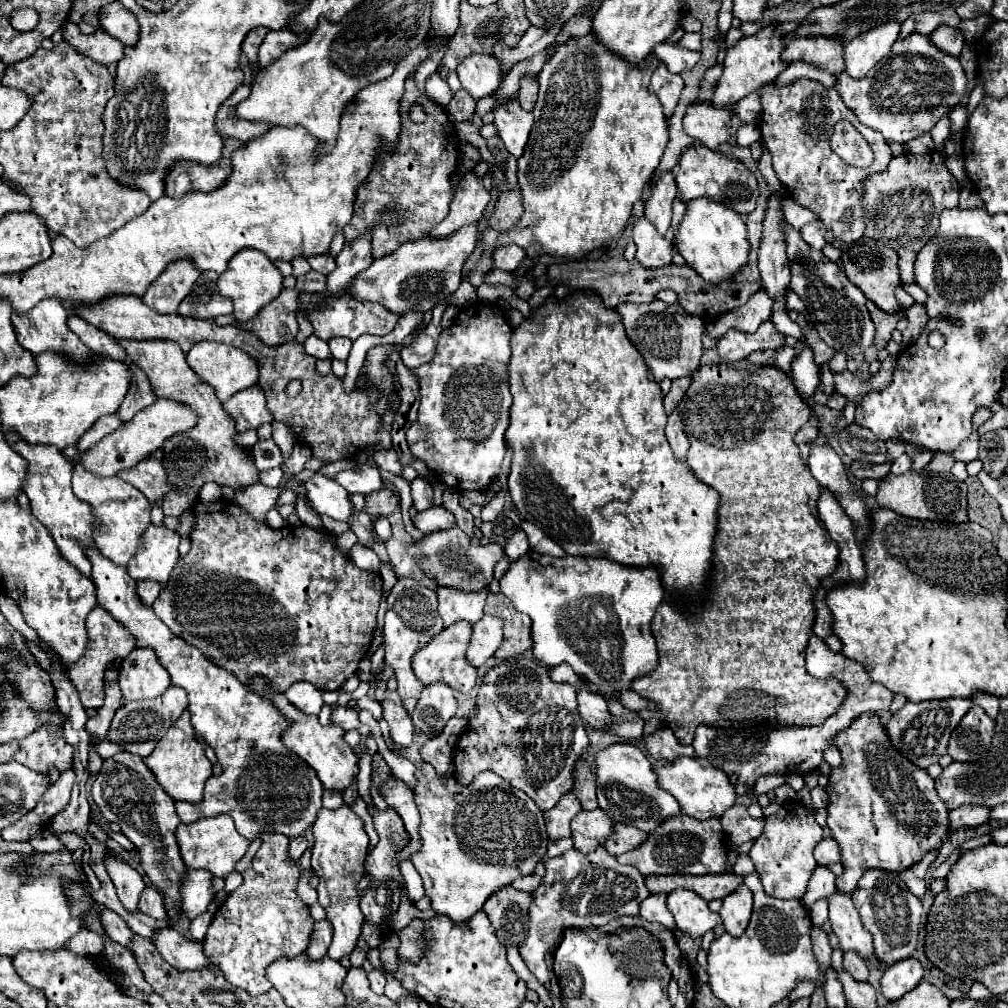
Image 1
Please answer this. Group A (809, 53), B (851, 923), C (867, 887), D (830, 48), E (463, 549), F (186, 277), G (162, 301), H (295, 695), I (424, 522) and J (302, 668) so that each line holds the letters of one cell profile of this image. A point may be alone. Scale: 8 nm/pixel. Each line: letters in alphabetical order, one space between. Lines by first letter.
A D
B
C
E
F G
H
I
J

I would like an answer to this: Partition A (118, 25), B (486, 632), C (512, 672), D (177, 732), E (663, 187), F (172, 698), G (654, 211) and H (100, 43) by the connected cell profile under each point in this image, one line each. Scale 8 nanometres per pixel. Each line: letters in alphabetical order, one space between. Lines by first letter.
A
B
C
D
E G
F
H

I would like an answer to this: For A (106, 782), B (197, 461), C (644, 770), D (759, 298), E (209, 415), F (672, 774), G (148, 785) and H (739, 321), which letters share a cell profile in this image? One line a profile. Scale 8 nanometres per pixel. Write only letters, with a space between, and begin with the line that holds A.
A G
B E
C
D H
F

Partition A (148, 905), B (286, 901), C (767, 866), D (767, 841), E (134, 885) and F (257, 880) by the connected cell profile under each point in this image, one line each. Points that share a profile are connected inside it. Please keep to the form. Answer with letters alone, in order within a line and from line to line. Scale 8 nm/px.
A
B F
C D
E

